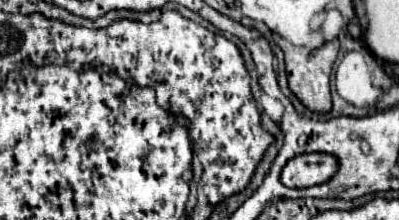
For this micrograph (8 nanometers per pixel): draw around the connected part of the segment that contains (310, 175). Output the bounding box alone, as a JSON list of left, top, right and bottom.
[281,154,337,188]

